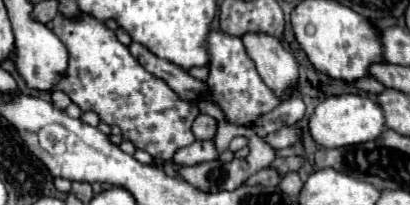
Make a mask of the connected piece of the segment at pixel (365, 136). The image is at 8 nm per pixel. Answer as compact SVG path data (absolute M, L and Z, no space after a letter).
M334 95L324 99L308 121L308 131L312 139L322 147L344 147L374 141L384 129L384 113L380 105L372 99L360 95Z

